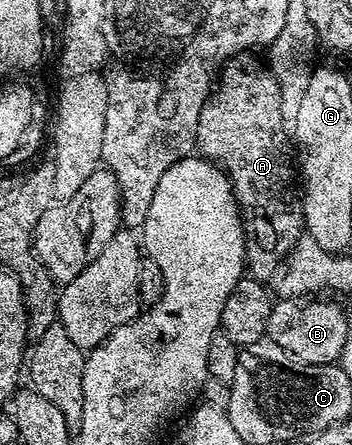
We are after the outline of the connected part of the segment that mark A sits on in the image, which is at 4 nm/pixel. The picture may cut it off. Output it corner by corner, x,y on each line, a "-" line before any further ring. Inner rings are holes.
242,53
225,60
220,68
225,104
218,109
217,115
210,119
208,116
203,123
204,130
206,127
211,134
217,135
217,143
207,144
203,155
206,160
220,164
233,184
233,196
241,209
241,222
245,229
245,266
248,274
258,281
269,281
276,276
286,255
303,238
303,203
295,186
295,155
281,108
281,86
272,70
262,60
261,63
253,53

